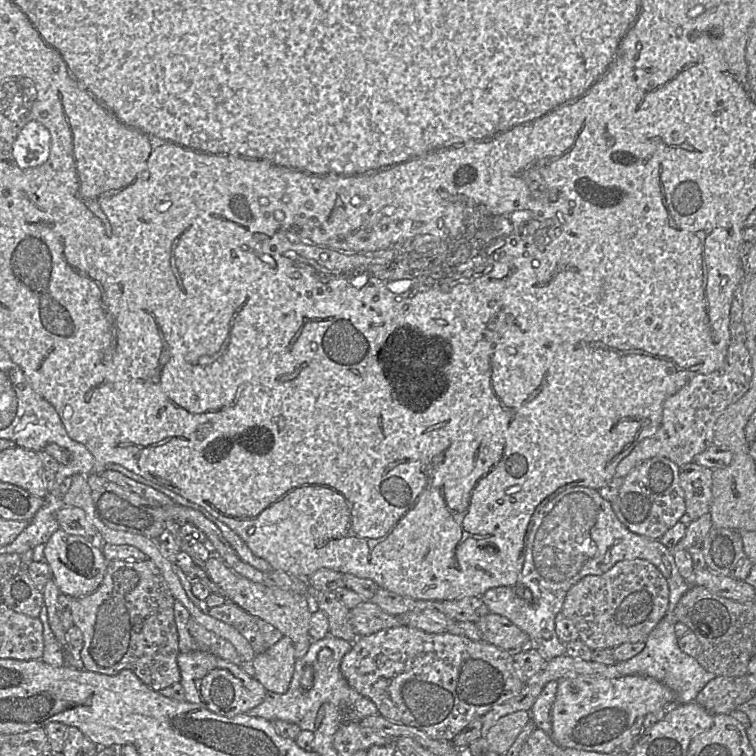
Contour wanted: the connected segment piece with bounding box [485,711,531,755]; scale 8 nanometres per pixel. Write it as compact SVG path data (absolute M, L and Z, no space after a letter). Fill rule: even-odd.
M517 711L500 718L485 736L491 750L498 755L506 753L530 720L528 711Z

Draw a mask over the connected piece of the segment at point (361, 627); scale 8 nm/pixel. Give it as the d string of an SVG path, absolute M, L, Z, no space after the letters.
M365 601L350 610L350 623L357 636L368 636L382 629L401 626L399 617Z

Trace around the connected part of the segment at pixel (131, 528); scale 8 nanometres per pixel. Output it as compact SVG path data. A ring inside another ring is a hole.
M96 473L88 474L87 481L91 489L96 514L107 527L142 535L155 540L166 530L166 521L168 520L175 521L181 525L190 523L205 533L207 537L206 543L224 563L233 563L235 560L240 559L236 551L224 538L220 529L201 512L177 503L173 505L161 505L110 482Z

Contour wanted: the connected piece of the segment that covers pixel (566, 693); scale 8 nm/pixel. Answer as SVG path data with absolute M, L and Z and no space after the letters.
M644 675L619 678L576 676L558 679L551 709L552 740L561 748L598 753L632 753L647 714L674 705L673 691L660 681Z

